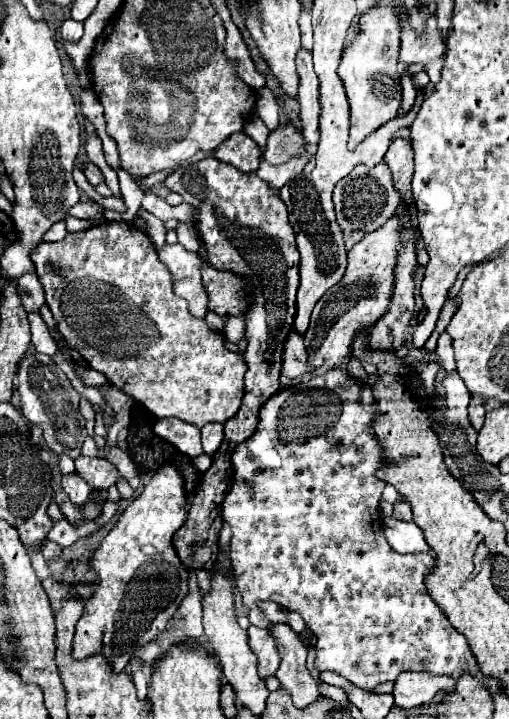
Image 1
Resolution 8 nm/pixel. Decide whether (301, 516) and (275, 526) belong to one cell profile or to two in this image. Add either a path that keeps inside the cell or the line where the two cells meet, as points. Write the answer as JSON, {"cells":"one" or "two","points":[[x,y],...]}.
{"cells":"one","points":[[290,526]]}

